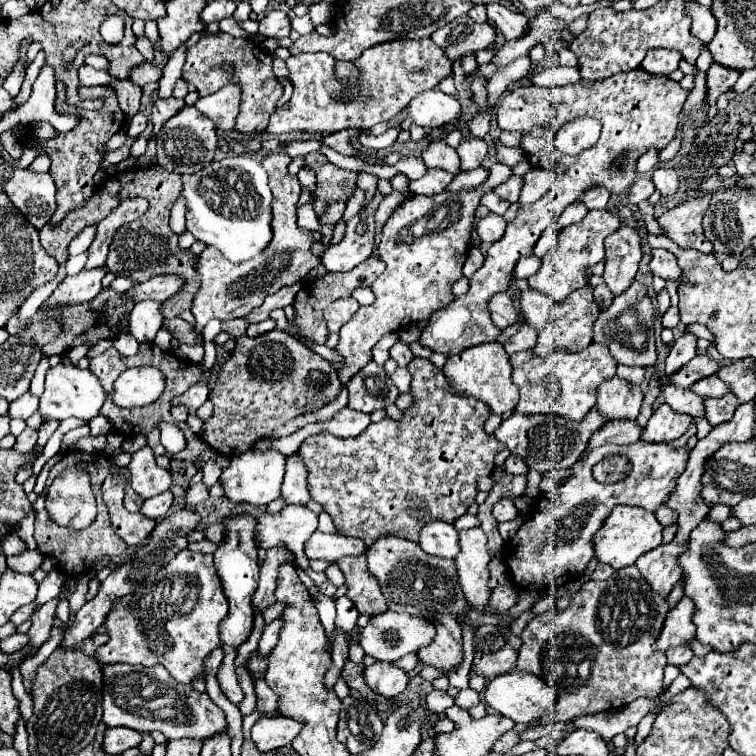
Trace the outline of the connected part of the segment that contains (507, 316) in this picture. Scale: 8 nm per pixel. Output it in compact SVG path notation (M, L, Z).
M500 292L498 296L492 296L490 314L492 314L494 324L500 330L504 330L504 328L508 328L508 326L518 322L518 312L516 312L516 308L512 304L512 298L506 292Z

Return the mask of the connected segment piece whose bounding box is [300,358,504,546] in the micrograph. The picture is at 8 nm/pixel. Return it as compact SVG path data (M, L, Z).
M414 358L410 364L408 364L408 370L412 372L412 394L414 394L414 406L404 412L404 418L402 422L394 422L390 418L384 418L382 422L378 424L370 424L360 436L356 438L338 438L338 436L332 436L328 432L320 432L320 434L314 434L314 436L308 436L300 448L302 452L302 458L306 462L306 468L308 468L308 490L310 490L310 496L314 502L320 502L322 508L332 516L332 522L336 526L336 530L344 536L356 536L356 538L362 538L366 546L374 544L380 536L398 536L398 538L404 538L404 540L412 540L412 542L418 542L418 534L420 530L430 522L430 520L444 520L448 524L454 524L454 520L458 520L462 514L468 512L468 508L474 504L474 496L476 496L476 478L480 476L488 476L492 474L494 470L494 456L498 452L504 450L504 444L500 444L498 440L494 440L492 436L488 436L484 432L484 422L488 420L488 416L492 414L490 408L486 408L486 404L482 404L480 400L472 398L472 396L462 396L458 394L442 368L436 368L430 360L426 358Z

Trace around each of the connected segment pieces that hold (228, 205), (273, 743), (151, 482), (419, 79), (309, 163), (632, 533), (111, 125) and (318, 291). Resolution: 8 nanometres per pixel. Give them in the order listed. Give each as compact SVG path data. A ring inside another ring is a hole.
M230 156L228 160L214 160L200 172L184 178L180 196L186 200L186 228L194 234L196 240L216 246L230 262L238 264L254 254L262 252L270 242L270 188L266 180L266 170L256 158L250 156Z
M286 716L260 718L252 726L252 740L260 752L270 752L270 750L292 744L292 740L300 734L302 728L304 728L302 722Z
M148 446L132 454L132 462L128 470L130 470L132 490L144 500L158 496L170 488L170 472L156 464L154 452Z
M398 38L392 42L382 42L364 50L362 56L354 62L362 70L360 80L362 94L354 102L344 102L340 100L344 88L342 84L338 84L338 80L334 80L332 56L326 56L326 52L298 54L290 56L286 62L290 68L290 80L294 84L294 94L282 110L276 110L270 116L266 128L268 134L286 134L294 130L338 132L344 128L372 128L378 122L390 120L394 114L406 108L414 96L436 88L440 80L452 74L452 60L430 38L420 40Z
M312 152L306 156L306 168L316 172L316 202L314 210L320 214L334 200L348 202L356 188L356 172L342 170L328 162L328 158L320 152Z
M616 506L612 514L604 520L602 528L594 534L594 558L602 564L610 564L614 570L632 566L638 556L654 550L662 544L662 526L652 512L632 506Z
M94 86L94 88L80 88L80 96L82 98L104 98L104 108L98 110L98 112L90 112L90 110L80 110L80 108L74 108L74 106L68 106L66 104L58 104L58 112L60 114L80 114L82 116L82 122L70 130L68 134L58 134L56 138L52 140L38 140L34 134L32 134L32 128L30 126L24 126L24 136L28 142L32 144L42 144L44 150L42 152L50 152L48 156L52 158L52 178L56 182L56 202L58 202L58 208L50 220L50 224L60 224L64 220L64 216L70 212L70 210L76 210L76 208L82 208L86 204L86 200L92 196L94 192L94 182L92 182L92 176L98 172L100 168L100 160L104 156L104 144L118 132L124 128L124 112L120 110L118 102L116 102L116 94L112 94L108 88L104 86Z
M370 256L368 260L364 260L362 264L358 264L356 268L352 268L350 272L328 272L322 278L316 278L312 282L308 282L294 298L292 306L294 306L294 320L290 322L290 328L286 330L290 336L300 336L302 342L314 342L314 344L324 344L328 338L328 328L326 322L322 320L322 310L326 308L326 304L338 300L338 298L346 298L352 294L354 288L358 286L372 286L372 282L376 280L378 274L384 272L384 262L376 256Z

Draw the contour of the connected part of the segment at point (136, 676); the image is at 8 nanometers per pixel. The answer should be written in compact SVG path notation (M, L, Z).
M108 664L104 666L104 682L110 686L104 694L104 724L124 726L136 732L160 730L168 740L192 738L208 740L228 728L224 712L208 698L188 684L178 684L162 666L130 666Z

